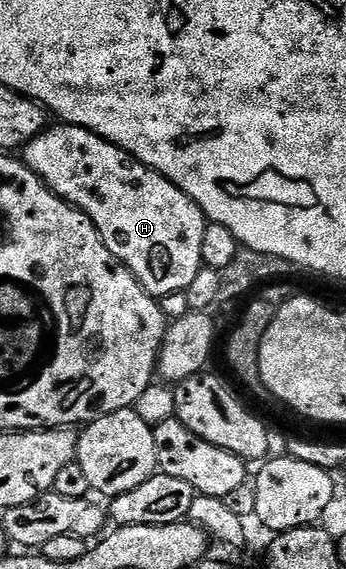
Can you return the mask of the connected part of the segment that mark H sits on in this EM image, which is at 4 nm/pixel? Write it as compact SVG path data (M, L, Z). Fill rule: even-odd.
M54 125L48 126L41 134L33 137L21 148L21 158L24 165L57 197L61 197L66 203L70 203L71 206L79 208L79 210L83 211L89 217L89 221L93 221L93 225L97 229L101 241L105 241L105 245L109 249L109 253L113 253L113 257L117 257L117 261L121 261L130 269L135 280L147 292L153 296L162 297L174 291L186 291L189 285L193 285L193 277L197 277L197 273L204 267L203 258L201 257L201 240L205 238L205 229L209 220L204 215L202 209L180 187L173 185L164 175L157 173L151 167L145 166L141 161L137 161L129 153L122 151L117 145L113 145L109 141L97 137L91 131L86 131L80 127L72 127L70 125L55 126L59 127L54 127Z

